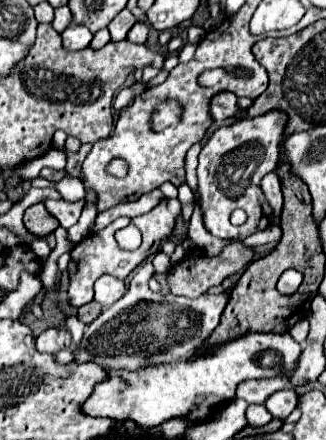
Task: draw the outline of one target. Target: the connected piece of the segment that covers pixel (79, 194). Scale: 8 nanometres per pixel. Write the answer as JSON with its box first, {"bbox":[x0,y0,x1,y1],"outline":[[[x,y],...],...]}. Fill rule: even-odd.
{"bbox":[53,176,85,202],"outline":[[[73,176],[59,180],[59,184],[55,184],[53,188],[57,188],[67,202],[77,202],[77,200],[85,198],[85,186],[83,186],[83,182],[77,180],[77,178],[73,178]]]}

